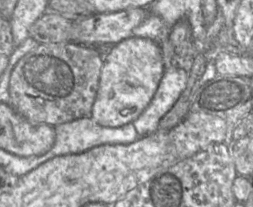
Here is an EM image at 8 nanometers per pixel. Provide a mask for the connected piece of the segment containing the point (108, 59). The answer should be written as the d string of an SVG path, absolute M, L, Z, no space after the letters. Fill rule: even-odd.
M134 35L110 47L104 55L99 87L90 117L104 127L133 123L152 100L164 75L160 45Z

